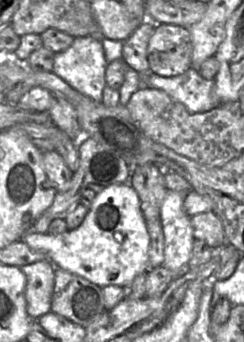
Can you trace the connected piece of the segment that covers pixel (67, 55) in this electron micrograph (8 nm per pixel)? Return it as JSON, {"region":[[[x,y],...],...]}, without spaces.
{"region":[[[78,37],[68,49],[55,53],[52,73],[74,90],[101,102],[107,66],[101,41]]]}

